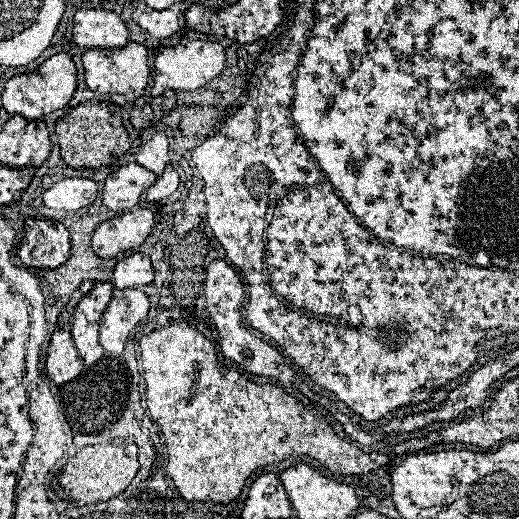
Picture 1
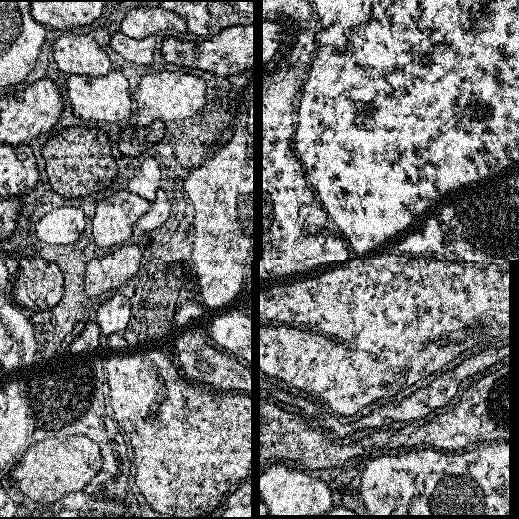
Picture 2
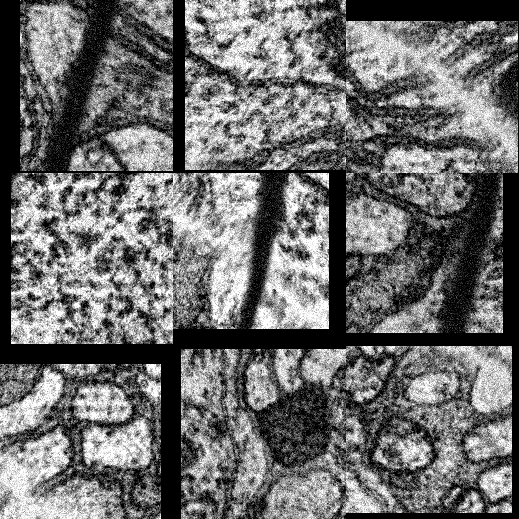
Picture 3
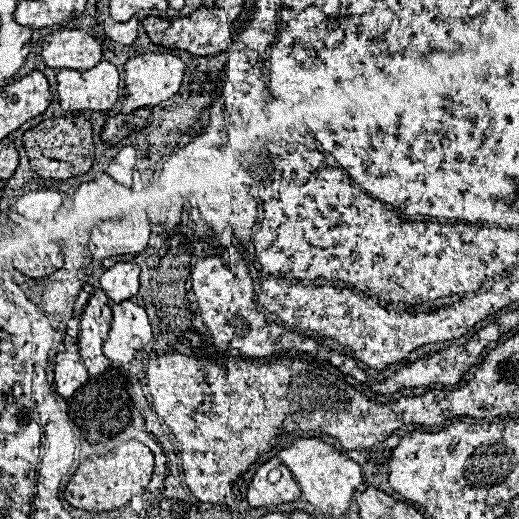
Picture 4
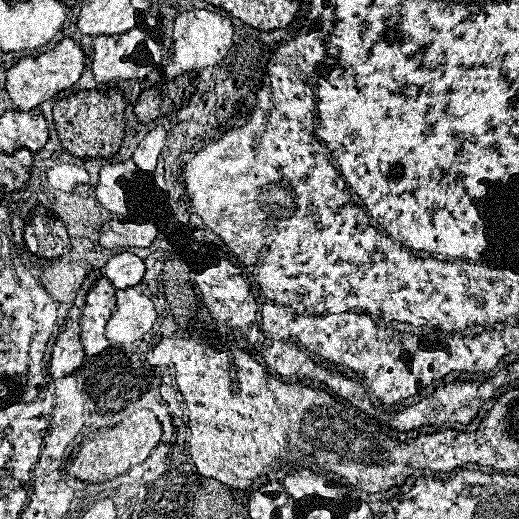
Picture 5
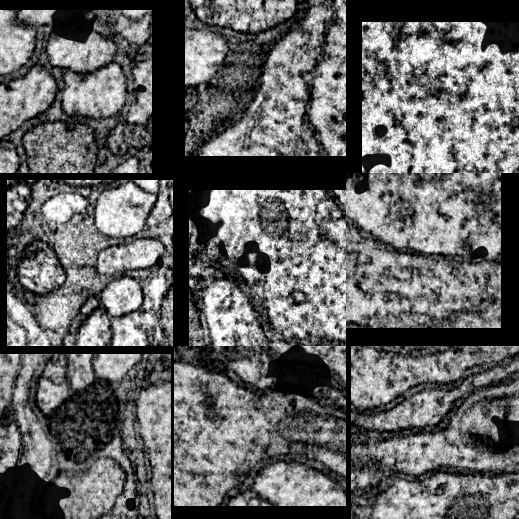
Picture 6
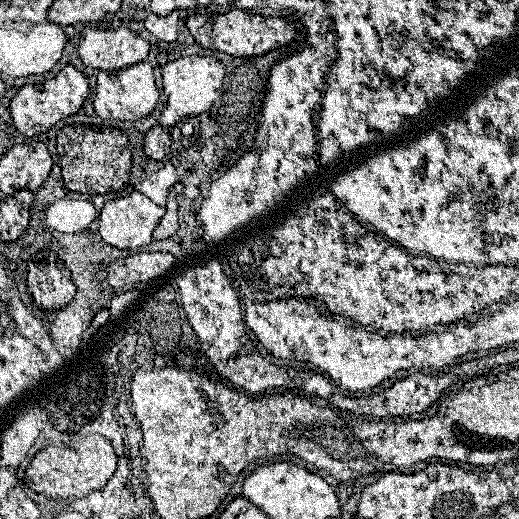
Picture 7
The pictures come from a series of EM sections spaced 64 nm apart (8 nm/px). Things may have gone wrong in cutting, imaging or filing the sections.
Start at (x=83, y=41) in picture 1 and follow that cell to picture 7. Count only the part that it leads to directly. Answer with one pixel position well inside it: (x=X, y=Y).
(x=104, y=50)

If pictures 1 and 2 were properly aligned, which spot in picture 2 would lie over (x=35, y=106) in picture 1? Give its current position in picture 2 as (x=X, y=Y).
(x=20, y=134)

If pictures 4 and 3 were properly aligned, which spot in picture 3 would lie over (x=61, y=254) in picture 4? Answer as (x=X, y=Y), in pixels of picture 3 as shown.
(x=432, y=453)

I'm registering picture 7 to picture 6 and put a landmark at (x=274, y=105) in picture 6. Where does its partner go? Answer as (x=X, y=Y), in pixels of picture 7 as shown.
(x=279, y=144)

